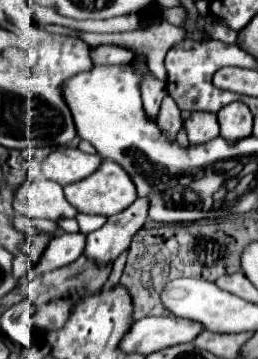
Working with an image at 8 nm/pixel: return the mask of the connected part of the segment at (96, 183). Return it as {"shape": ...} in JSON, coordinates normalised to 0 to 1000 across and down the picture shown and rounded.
{"shape":[[[391,446],[384,474],[368,474],[353,490],[252,518],[252,552],[267,557],[267,568],[283,568],[298,591],[430,602],[446,591],[477,591],[492,568],[516,568],[516,557],[531,552],[531,524],[516,501],[492,490],[492,479],[461,468],[461,457],[446,457],[438,446]]]}

